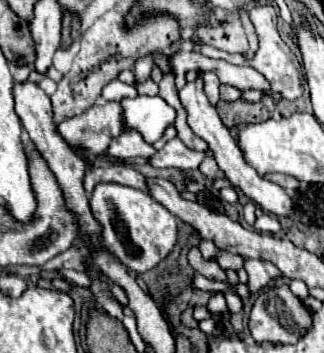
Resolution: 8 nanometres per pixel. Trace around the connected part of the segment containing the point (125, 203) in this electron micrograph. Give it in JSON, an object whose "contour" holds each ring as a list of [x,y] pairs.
{"contour":[[[98,184],[92,192],[90,208],[94,210],[94,218],[98,218],[106,230],[106,242],[110,242],[110,250],[122,258],[122,264],[130,272],[148,272],[168,256],[178,240],[176,218],[142,190],[120,184]]]}

